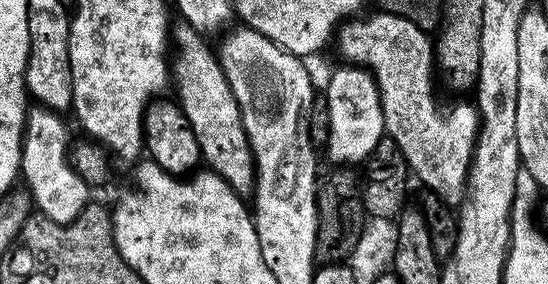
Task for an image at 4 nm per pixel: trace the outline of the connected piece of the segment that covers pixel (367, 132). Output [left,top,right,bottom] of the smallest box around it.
[326,66,385,166]

